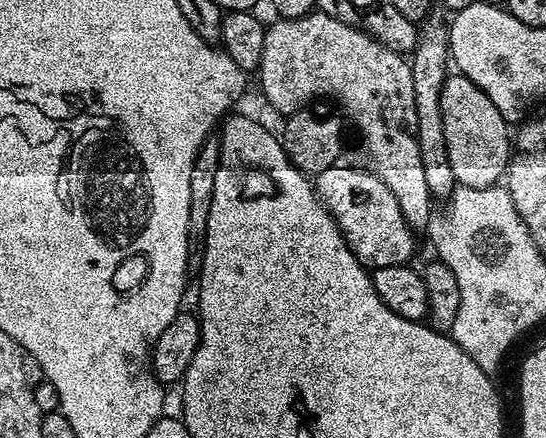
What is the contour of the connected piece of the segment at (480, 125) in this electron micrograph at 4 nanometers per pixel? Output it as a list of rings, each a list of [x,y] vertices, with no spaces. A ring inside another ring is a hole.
[[[453,73],[442,85],[441,109],[447,157],[458,184],[471,189],[500,184],[511,158],[511,127],[491,105],[491,97],[465,75]]]

